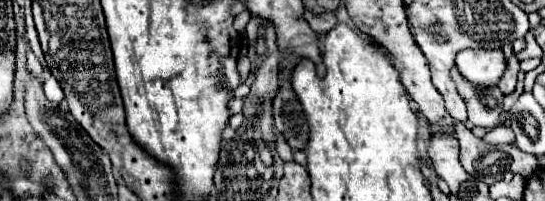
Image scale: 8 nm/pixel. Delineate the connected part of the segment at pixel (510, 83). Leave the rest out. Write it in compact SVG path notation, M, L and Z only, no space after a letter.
M510 56L508 58L508 68L504 72L504 76L500 78L498 82L498 88L502 90L502 94L512 94L516 90L516 76L518 76L518 70L520 70L520 64L516 60L516 56Z

